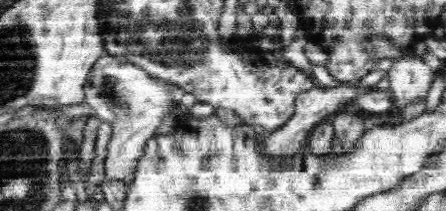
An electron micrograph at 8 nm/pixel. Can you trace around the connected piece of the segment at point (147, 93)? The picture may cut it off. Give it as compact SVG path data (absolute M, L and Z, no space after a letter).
M103 54L101 59L93 65L89 77L85 82L84 103L98 116L103 122L109 122L112 125L112 134L107 146L107 156L105 158L106 179L122 180L127 175L135 173L137 160L145 155L145 145L150 137L156 134L157 128L165 117L173 115L173 106L179 105L183 91L175 91L173 87L167 87L167 83L149 75L141 67L129 63L125 57Z

